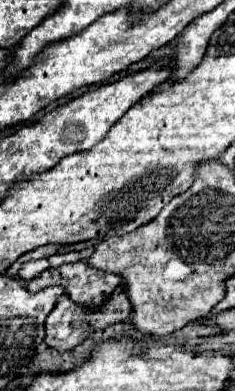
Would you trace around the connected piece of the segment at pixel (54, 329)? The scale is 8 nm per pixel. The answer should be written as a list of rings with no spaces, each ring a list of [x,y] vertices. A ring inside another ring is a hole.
[[[61,295],[45,323],[45,343],[57,351],[69,351],[81,343],[89,331],[89,315],[67,295]]]

